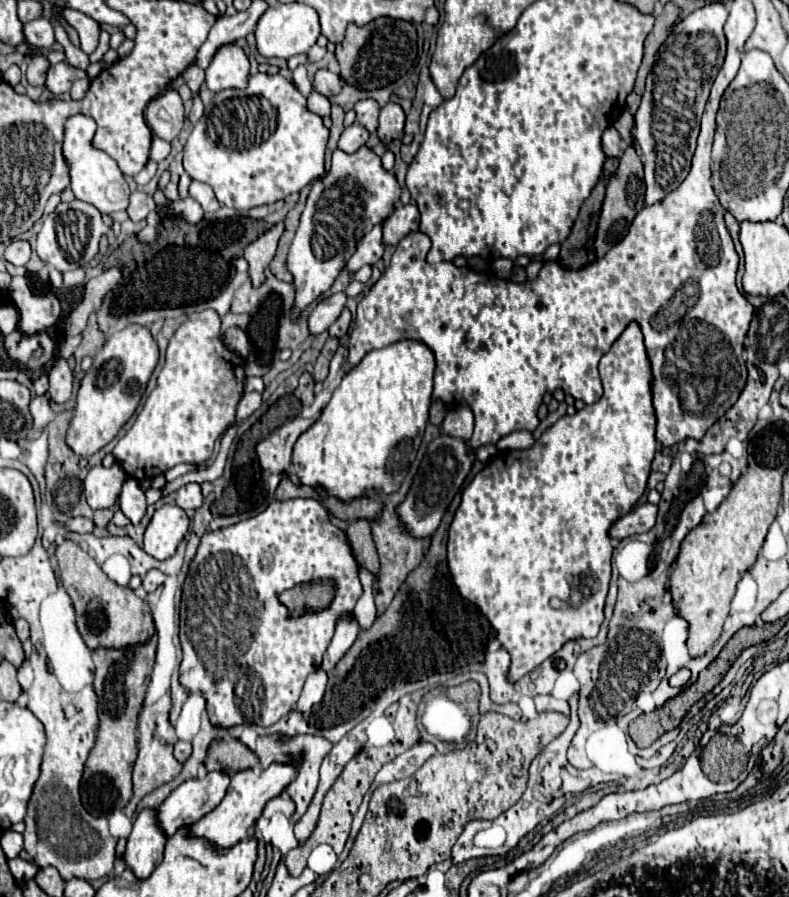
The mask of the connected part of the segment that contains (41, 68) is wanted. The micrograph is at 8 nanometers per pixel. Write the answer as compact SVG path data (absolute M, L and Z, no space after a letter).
M38 53L32 57L30 65L28 65L28 71L26 71L26 79L30 85L44 85L46 81L46 73L48 73L48 57L44 53Z

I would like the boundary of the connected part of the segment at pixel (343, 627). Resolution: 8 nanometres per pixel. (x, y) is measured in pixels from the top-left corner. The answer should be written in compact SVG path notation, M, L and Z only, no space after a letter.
M342 619L342 623L338 623L332 643L326 649L326 655L322 661L322 669L326 673L330 673L336 667L336 663L342 659L342 655L352 647L356 635L358 635L358 623L354 619Z

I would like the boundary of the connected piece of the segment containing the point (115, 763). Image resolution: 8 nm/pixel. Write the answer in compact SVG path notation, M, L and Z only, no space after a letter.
M154 633L146 643L128 645L122 649L94 649L94 689L100 697L98 701L98 715L100 715L100 731L96 737L96 745L92 747L86 773L82 777L80 793L82 805L94 817L108 815L110 811L124 809L132 799L132 769L134 761L138 759L138 745L136 745L136 729L138 729L138 713L144 705L152 669L154 669L154 655L156 655L156 641L158 635Z

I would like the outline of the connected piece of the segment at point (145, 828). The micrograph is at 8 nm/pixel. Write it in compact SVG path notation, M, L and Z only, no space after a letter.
M156 809L142 811L136 817L134 829L126 843L124 851L126 867L138 879L148 879L154 867L162 861L164 845L166 845L166 835L156 823Z

